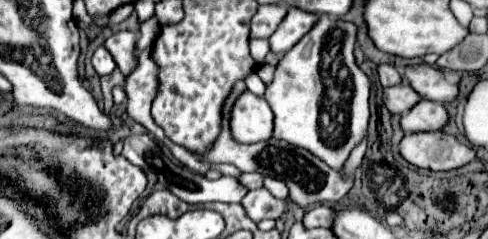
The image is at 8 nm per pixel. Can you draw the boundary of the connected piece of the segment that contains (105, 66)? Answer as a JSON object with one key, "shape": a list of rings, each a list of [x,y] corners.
{"shape":[[[98,47],[98,49],[94,51],[92,65],[94,65],[94,69],[96,69],[98,75],[110,75],[110,73],[116,69],[116,63],[114,63],[112,55],[110,55],[108,49],[104,49],[104,47]]]}

